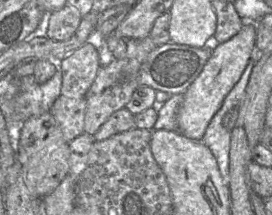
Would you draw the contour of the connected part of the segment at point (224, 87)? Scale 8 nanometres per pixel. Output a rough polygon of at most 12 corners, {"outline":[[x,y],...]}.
{"outline":[[255,22],[212,51],[183,94],[179,133],[202,140],[256,46]]}

